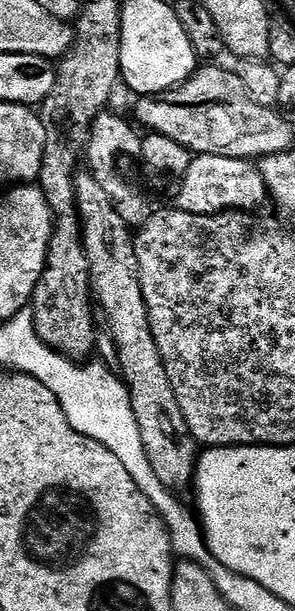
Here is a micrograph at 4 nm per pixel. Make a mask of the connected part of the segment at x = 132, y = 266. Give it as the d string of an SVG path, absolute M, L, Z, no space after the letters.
M77 171L76 200L84 230L86 256L90 262L94 300L102 316L104 311L108 328L112 331L109 332L110 339L116 343L118 370L128 387L138 432L142 434L142 446L146 446L146 458L150 458L150 466L154 466L154 474L158 474L160 481L172 493L180 494L183 488L191 489L196 479L198 445L186 424L182 406L178 404L174 386L166 374L158 342L154 340L142 292L133 229L122 222L122 214L114 210L114 202L110 202L106 190L102 190L92 172Z

